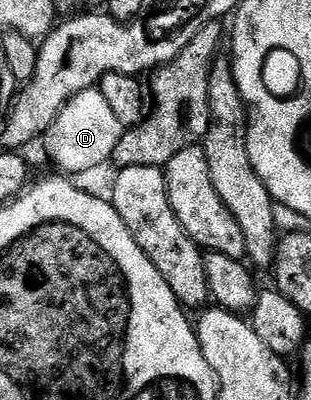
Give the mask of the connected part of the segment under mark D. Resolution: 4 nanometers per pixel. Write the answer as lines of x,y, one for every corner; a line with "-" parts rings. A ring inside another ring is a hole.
94,89
70,99
69,104
58,113
57,120
45,132
43,144
45,143
50,161
55,166
62,167
57,169
77,177
80,171
93,171
105,162
108,164
113,158
113,146
118,143
122,134
123,128
115,118
111,105
107,105
100,89

